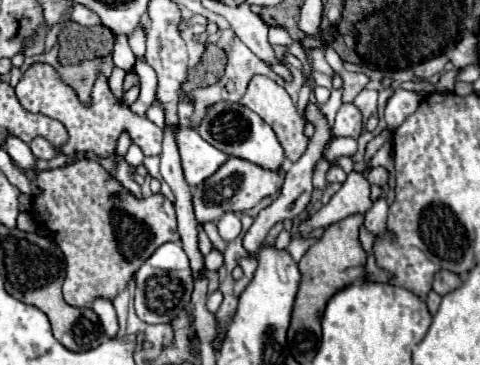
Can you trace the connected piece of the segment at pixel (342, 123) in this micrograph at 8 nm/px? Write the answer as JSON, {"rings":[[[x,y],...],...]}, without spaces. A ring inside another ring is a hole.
{"rings":[[[342,104],[342,108],[336,114],[332,132],[334,136],[358,138],[362,134],[362,112],[354,104]]]}

